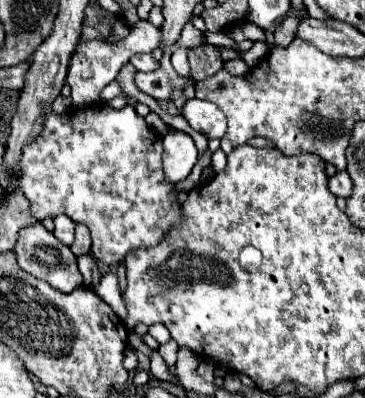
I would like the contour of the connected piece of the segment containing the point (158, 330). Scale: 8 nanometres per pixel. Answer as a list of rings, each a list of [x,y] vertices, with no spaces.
[[[153,324],[149,327],[148,333],[160,344],[165,344],[171,340],[168,329],[162,324]]]

